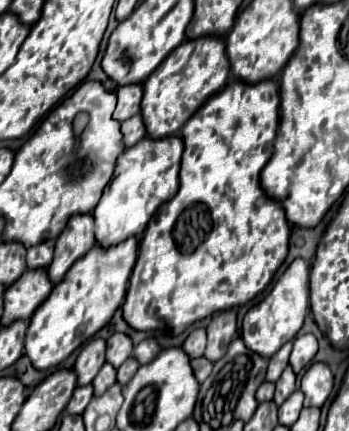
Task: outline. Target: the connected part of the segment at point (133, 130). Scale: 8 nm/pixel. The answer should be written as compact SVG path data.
M133 115L131 119L123 121L123 123L121 123L121 133L123 133L123 143L125 143L125 147L133 147L137 141L141 141L141 139L147 135L141 115Z

